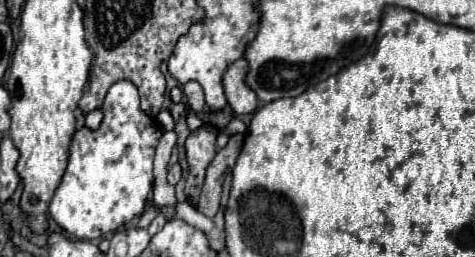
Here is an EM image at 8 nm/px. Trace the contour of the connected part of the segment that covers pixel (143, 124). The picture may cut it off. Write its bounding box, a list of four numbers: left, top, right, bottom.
[50,81,162,241]

